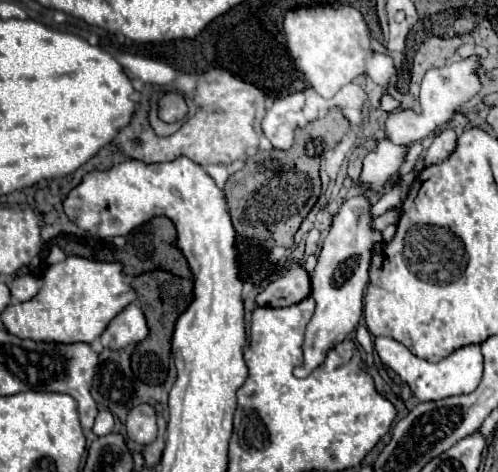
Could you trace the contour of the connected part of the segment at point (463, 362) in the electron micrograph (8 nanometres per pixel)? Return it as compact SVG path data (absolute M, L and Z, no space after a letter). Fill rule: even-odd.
M378 337L374 341L374 347L376 347L382 363L392 367L410 385L410 389L414 391L414 395L420 401L438 401L438 399L446 399L446 397L452 397L452 395L472 393L480 383L480 369L482 369L480 345L460 347L452 355L448 355L446 359L442 359L438 363L418 359L402 343L398 343L398 341L390 339L390 337Z

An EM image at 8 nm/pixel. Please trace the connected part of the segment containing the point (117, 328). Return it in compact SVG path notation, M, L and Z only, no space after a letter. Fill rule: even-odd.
M133 302L124 307L112 321L110 325L104 329L100 343L108 349L122 349L130 343L138 343L142 339L146 339L148 335L148 327L146 327L146 319L142 309L138 307L138 302Z

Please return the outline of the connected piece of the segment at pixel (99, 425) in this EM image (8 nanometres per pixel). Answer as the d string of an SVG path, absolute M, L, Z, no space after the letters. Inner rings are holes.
M100 411L98 417L96 417L96 423L92 427L92 431L96 435L108 435L112 433L112 427L114 427L114 417L110 411Z

